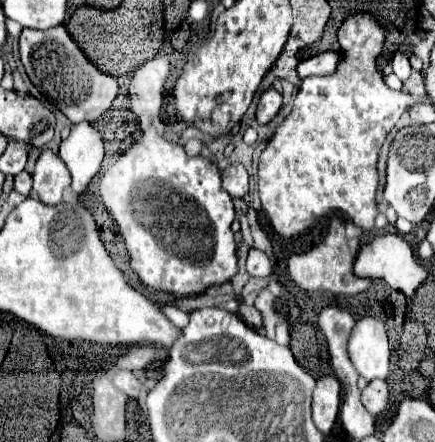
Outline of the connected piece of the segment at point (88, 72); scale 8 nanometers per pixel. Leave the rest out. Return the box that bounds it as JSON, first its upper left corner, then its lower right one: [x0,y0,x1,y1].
[19,26,117,124]

